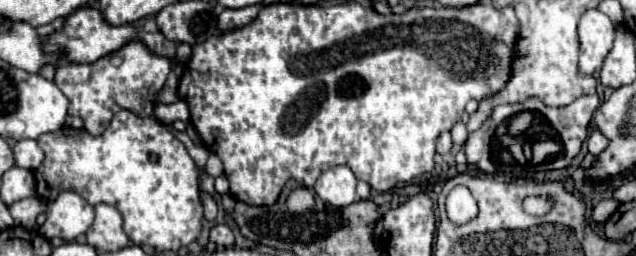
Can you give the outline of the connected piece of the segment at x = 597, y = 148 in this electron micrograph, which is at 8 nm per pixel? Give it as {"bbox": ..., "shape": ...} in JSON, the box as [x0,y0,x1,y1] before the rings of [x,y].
{"bbox":[589,130,609,156],"shape":[[[593,130],[589,136],[589,152],[593,156],[599,156],[607,146],[609,146],[609,140],[599,130]]]}

